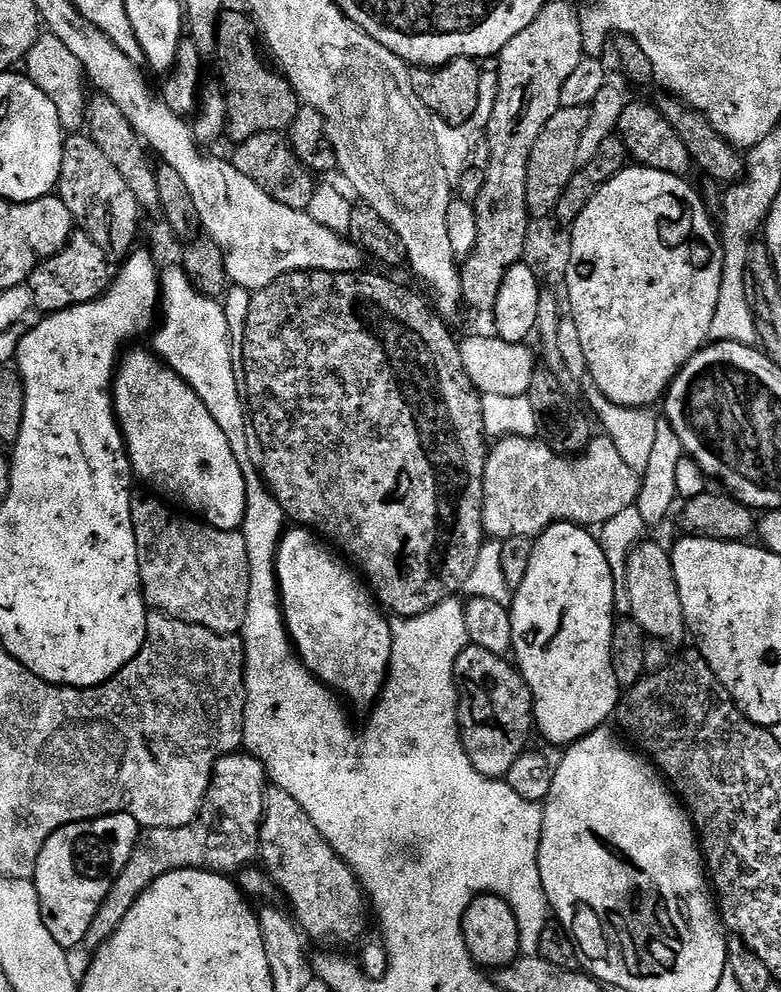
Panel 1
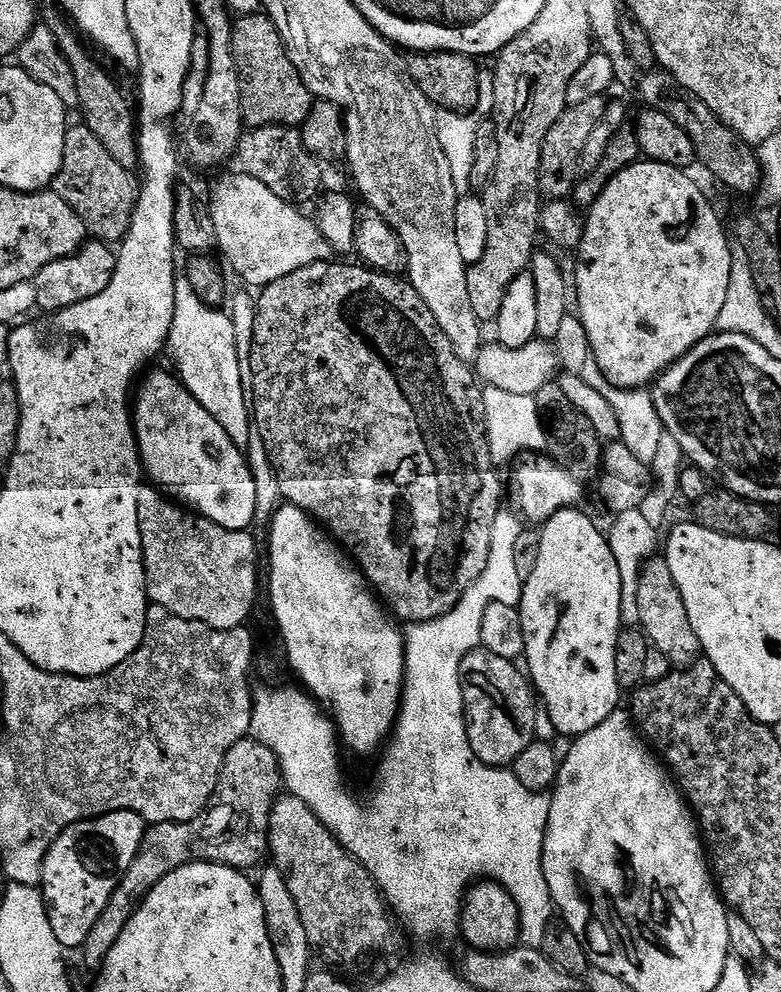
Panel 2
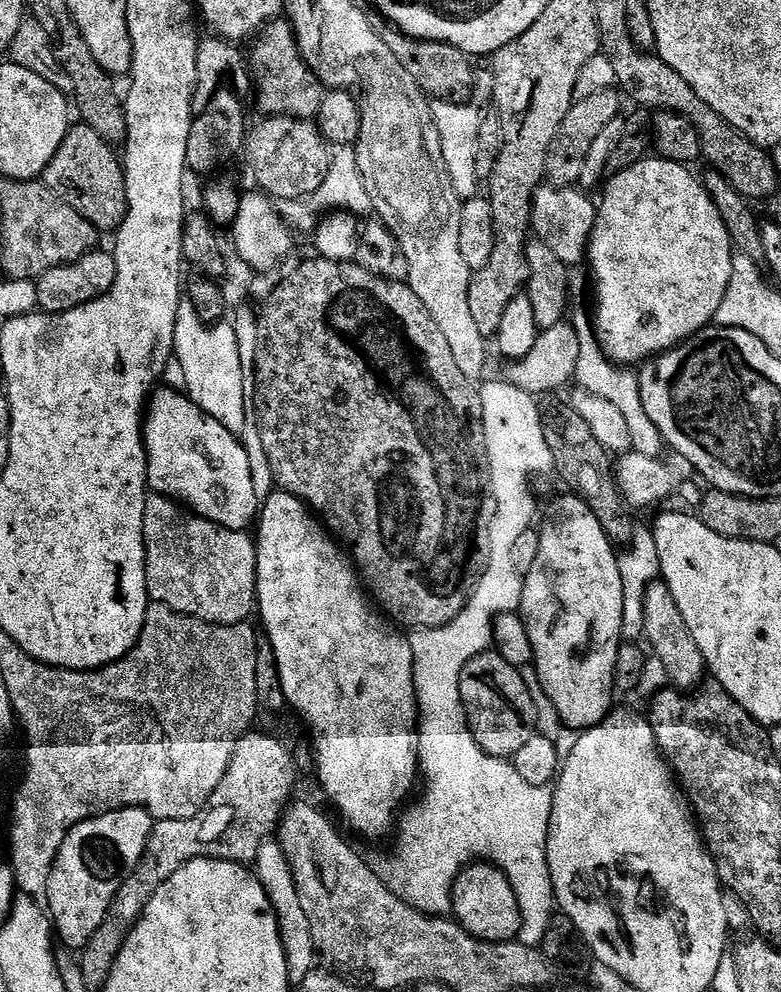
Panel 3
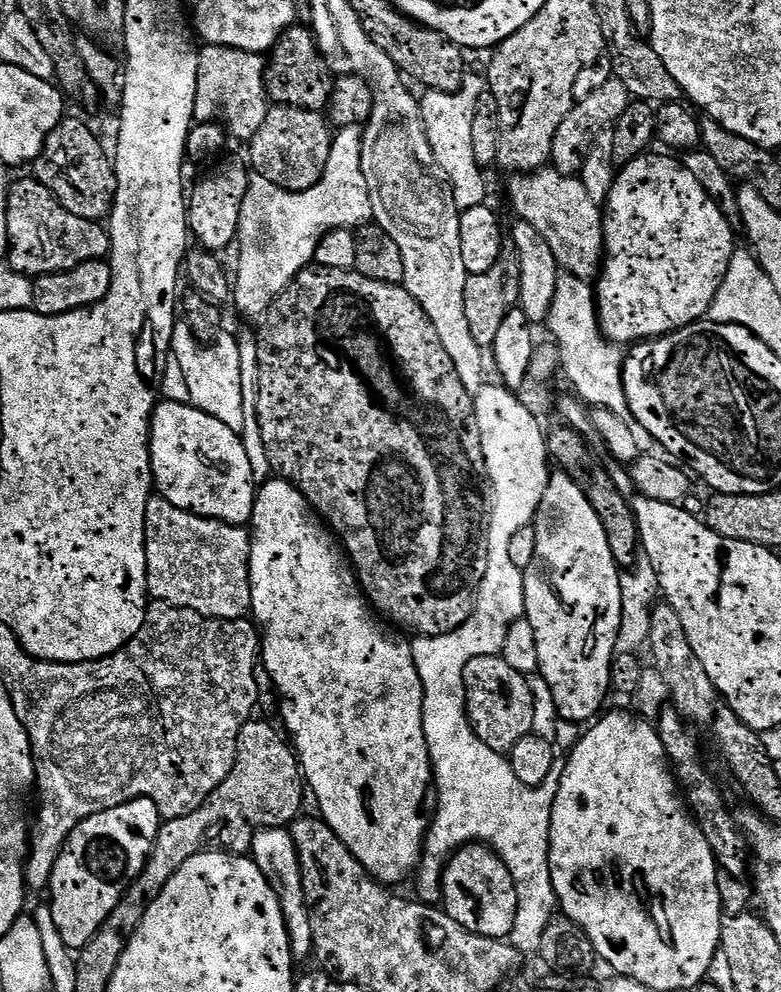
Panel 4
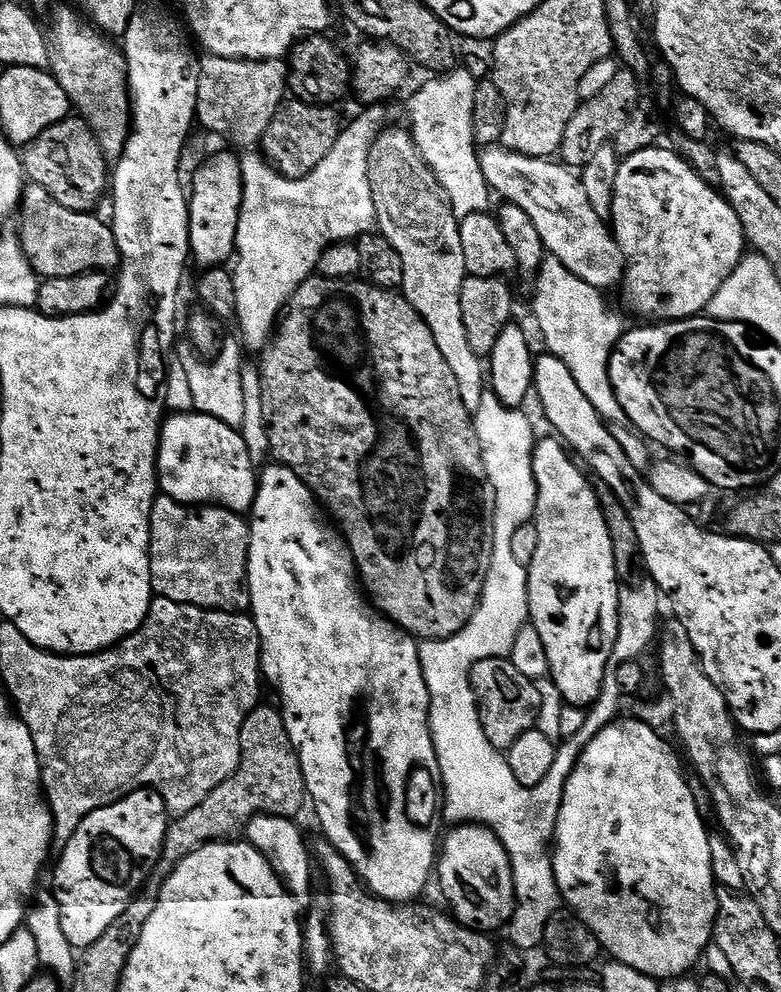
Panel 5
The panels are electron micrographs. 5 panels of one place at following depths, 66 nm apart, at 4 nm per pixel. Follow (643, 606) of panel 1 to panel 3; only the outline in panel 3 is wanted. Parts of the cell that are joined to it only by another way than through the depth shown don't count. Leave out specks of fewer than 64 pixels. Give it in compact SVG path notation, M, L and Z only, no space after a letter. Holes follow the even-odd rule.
M657 578L649 584L644 599L644 614L646 626L643 639L648 640L647 647L650 649L651 655L662 660L663 665L666 666L669 681L677 689L695 689L706 676L702 650L698 650L698 642L694 642L690 630L686 630L686 621L682 619L682 610L678 610L678 602L674 602L674 594L670 594L670 586L666 586L663 579Z

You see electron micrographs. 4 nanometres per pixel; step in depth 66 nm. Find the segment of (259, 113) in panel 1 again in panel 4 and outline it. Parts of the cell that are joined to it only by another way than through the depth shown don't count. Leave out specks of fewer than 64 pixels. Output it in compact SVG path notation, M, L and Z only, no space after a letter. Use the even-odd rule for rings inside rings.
M293 26L285 30L266 60L266 79L268 98L273 105L288 104L292 108L301 108L311 112L324 112L332 100L334 73L328 69L328 63L320 55L311 27Z

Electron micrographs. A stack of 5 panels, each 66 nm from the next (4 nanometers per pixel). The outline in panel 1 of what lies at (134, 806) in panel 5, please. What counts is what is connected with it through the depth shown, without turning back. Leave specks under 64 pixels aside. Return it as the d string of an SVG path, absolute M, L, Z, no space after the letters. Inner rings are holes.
M119 812L62 826L50 834L46 846L42 846L42 854L38 854L34 883L40 899L42 922L46 922L46 930L50 930L58 946L73 950L84 944L86 930L90 930L90 922L94 922L94 914L98 914L98 906L106 902L110 886L114 886L126 862L130 862L130 854L141 831L140 823L134 817Z

